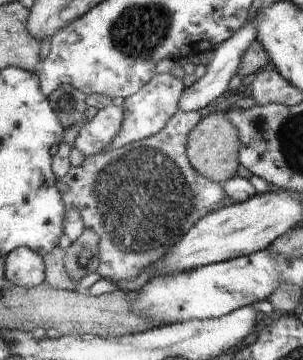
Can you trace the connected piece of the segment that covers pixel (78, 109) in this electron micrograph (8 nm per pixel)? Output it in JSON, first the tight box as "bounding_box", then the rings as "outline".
{"bounding_box":[47,84,86,129],"outline":[[[61,84],[47,97],[64,129],[77,126],[86,118],[86,94],[71,84]]]}

